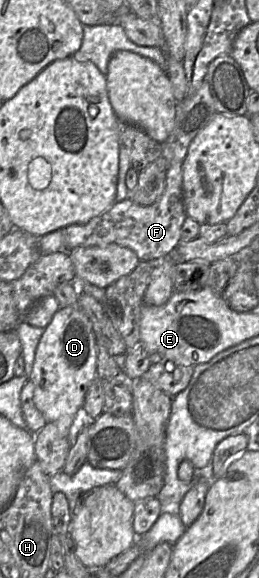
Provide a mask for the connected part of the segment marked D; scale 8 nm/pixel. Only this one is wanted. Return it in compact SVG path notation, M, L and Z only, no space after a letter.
M79 306L60 308L41 336L36 348L32 373L28 379L35 385L33 400L36 408L47 422L57 426L61 436L73 438L87 389L95 378L97 378L97 351L92 324Z

